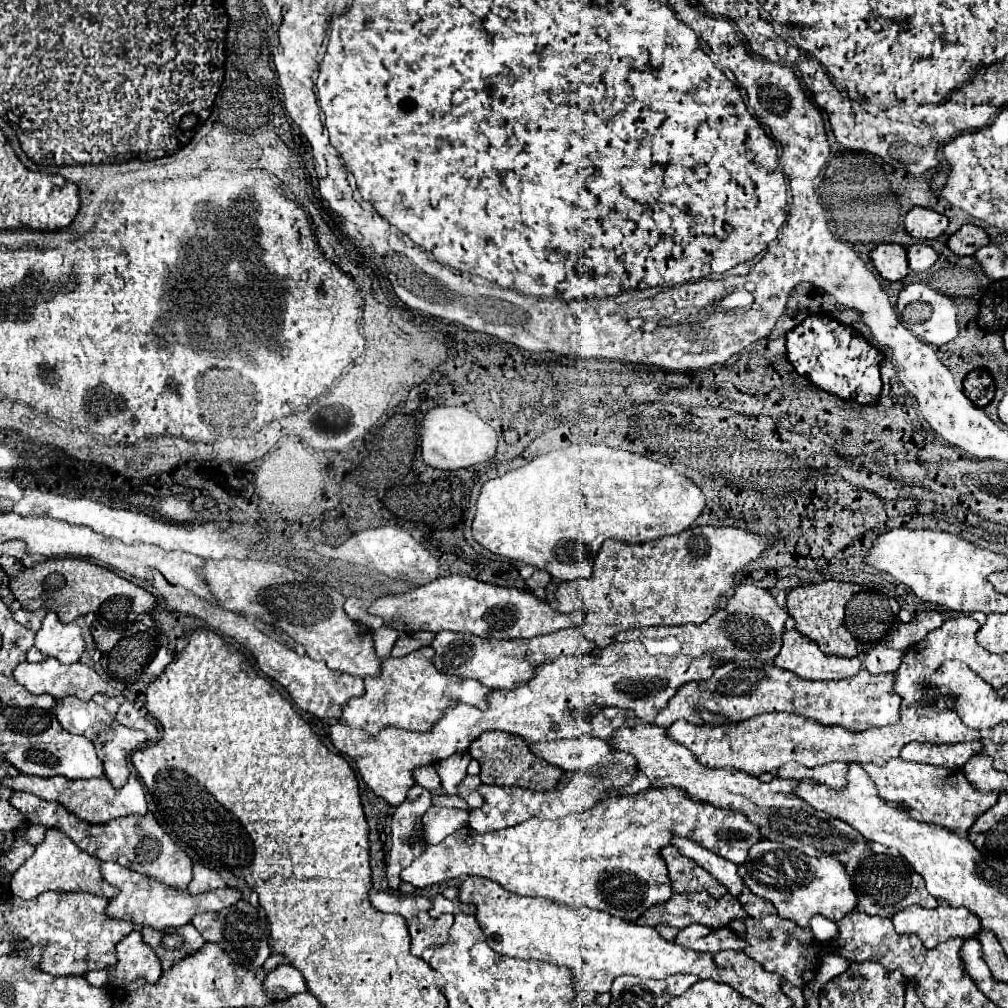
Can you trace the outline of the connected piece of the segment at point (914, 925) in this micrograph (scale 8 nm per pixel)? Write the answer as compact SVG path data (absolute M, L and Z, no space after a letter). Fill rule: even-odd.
M912 905L910 909L896 913L892 921L894 927L900 929L900 933L916 933L926 945L926 949L954 937L962 939L974 937L982 929L974 913L970 913L966 907L950 907L950 905L938 905L936 909L924 909Z

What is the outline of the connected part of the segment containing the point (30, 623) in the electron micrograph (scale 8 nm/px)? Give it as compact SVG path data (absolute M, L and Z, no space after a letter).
M18 609L18 611L14 611L14 619L16 619L18 623L22 623L24 627L32 629L32 631L38 631L38 629L40 629L44 617L46 617L46 609L36 609L36 611Z

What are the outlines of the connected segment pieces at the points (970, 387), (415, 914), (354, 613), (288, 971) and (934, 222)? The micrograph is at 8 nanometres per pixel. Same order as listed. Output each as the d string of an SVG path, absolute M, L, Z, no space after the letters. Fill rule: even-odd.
M976 369L964 379L964 393L976 407L986 407L994 397L994 381L984 369Z
M374 893L370 899L372 907L382 913L398 913L406 919L410 937L412 937L412 953L422 957L424 949L444 945L450 937L450 927L454 923L454 915L442 915L432 919L428 915L430 899L414 897L414 895L396 895L396 893Z
M348 597L346 603L344 603L344 611L346 611L346 615L348 615L352 621L362 623L362 625L366 625L366 627L372 629L372 631L374 631L374 629L380 629L380 627L382 627L382 619L368 615L368 611L366 611L368 605L370 605L370 601L366 601L366 599Z
M282 965L274 971L274 975L266 977L266 981L262 983L262 989L272 1001L284 1001L300 991L306 991L304 985L306 983L304 983L302 975L294 967Z
M912 207L906 215L904 221L906 233L914 239L936 239L938 235L942 235L948 227L948 219L932 209L924 209L924 207Z

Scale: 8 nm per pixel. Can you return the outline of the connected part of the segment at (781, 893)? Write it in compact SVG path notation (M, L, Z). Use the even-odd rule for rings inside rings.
M762 839L752 845L746 861L738 867L744 885L774 903L782 919L790 919L800 927L808 927L812 915L820 913L832 921L842 919L856 907L856 893L844 865L834 857L806 857L798 849L788 849L778 841Z

